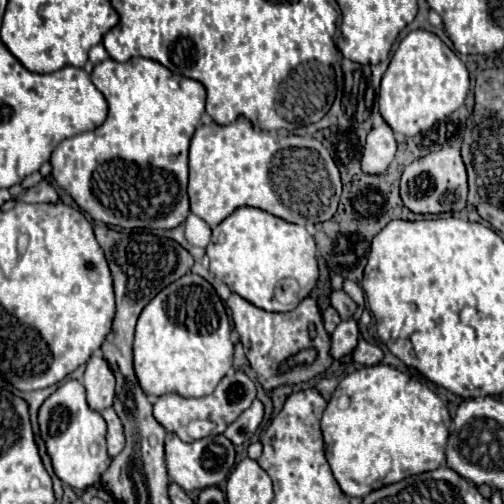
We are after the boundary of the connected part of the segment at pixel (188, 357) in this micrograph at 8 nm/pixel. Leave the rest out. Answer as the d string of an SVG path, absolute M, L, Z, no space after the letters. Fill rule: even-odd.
M188 272L160 290L138 318L133 365L148 396L208 396L232 368L232 354L234 344L230 346L230 322L224 304L212 284L198 274Z

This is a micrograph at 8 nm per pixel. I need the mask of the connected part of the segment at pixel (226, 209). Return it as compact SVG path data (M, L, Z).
M240 116L236 122L220 126L198 126L192 142L190 142L190 210L200 216L208 226L218 226L224 218L228 218L236 208L254 206L264 212L270 212L286 222L306 224L306 222L326 222L336 214L342 192L342 180L338 166L334 164L330 152L322 142L312 136L286 136L278 138L262 130L254 130L254 126Z

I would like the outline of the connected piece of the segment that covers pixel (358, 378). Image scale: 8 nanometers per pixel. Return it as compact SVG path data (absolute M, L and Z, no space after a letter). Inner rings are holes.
M388 364L364 366L352 372L344 382L338 384L322 416L324 452L334 472L336 482L348 498L364 498L376 488L400 482L408 476L436 470L444 460L450 414L444 402L426 384L408 376L406 372Z

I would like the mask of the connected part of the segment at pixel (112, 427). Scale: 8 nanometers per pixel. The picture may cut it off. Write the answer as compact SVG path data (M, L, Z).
M106 408L100 412L102 418L106 420L108 424L108 434L106 434L106 442L108 442L108 454L110 458L118 456L124 448L124 432L122 432L122 424L120 424L120 418L116 416L116 412L112 408Z

